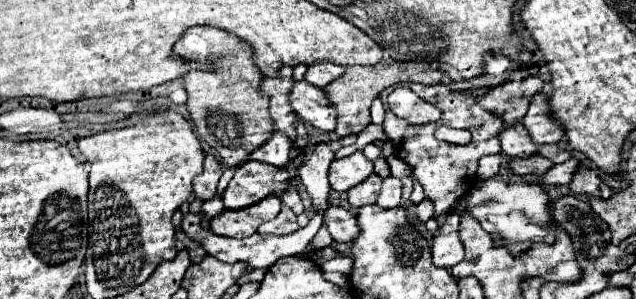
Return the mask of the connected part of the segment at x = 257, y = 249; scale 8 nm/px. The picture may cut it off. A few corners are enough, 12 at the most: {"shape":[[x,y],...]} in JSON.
{"shape":[[198,214],[182,230],[220,262],[268,270],[284,256],[304,254],[322,226],[314,216],[288,236],[224,238],[200,226]]}

